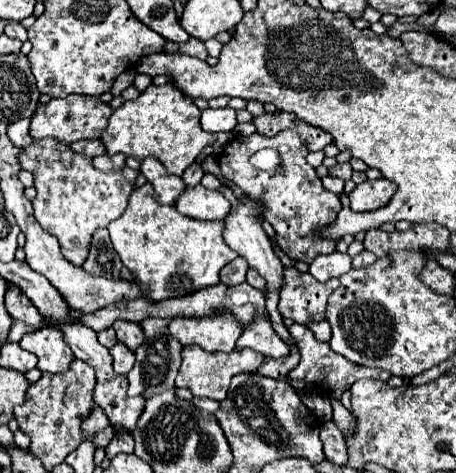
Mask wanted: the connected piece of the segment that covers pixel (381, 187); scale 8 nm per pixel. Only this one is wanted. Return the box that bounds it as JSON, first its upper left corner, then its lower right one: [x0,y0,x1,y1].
[349,177,397,211]

